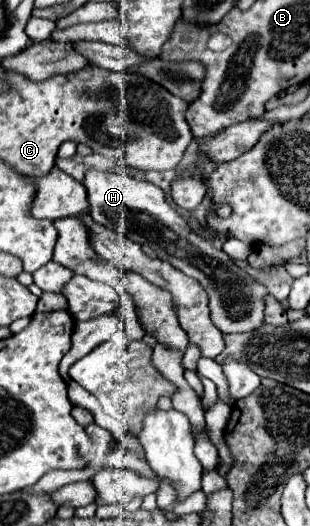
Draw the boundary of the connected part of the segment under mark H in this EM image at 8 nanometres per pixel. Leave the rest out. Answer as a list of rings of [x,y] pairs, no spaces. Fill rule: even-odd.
[[[87,172],[83,184],[87,188],[91,204],[89,216],[93,222],[131,238],[137,244],[151,246],[161,260],[167,260],[173,268],[195,278],[205,288],[209,296],[211,320],[223,334],[251,332],[263,326],[267,286],[255,282],[241,266],[235,264],[235,260],[193,230],[165,200],[159,186],[119,172]]]

